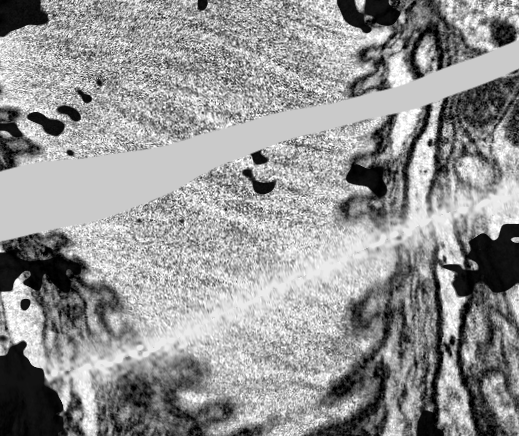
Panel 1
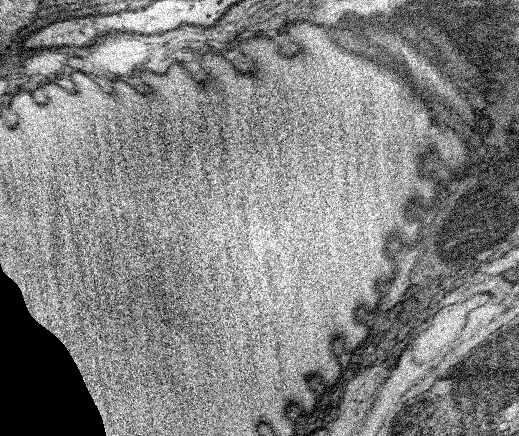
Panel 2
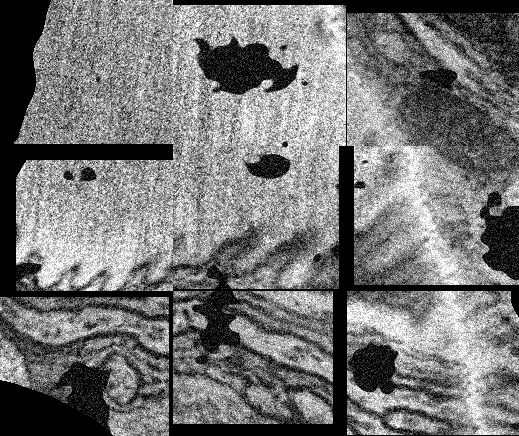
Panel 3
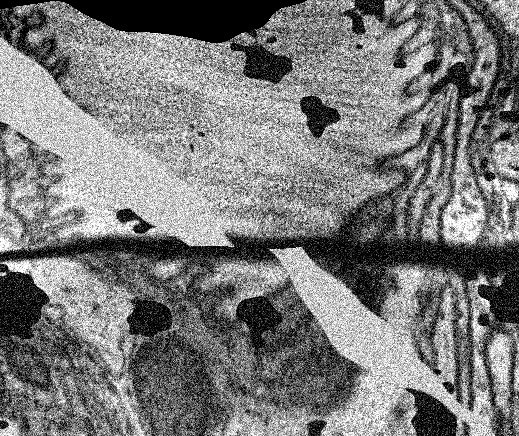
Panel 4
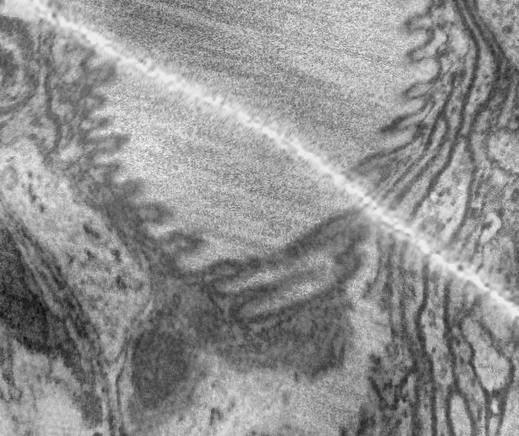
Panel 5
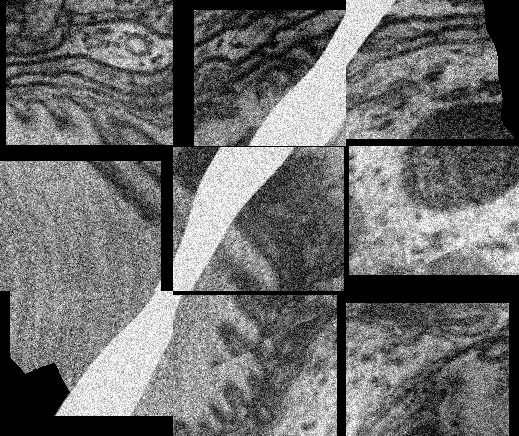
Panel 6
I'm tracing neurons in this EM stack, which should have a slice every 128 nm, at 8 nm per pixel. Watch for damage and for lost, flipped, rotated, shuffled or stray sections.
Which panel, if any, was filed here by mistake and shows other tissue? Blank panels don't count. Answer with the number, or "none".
none

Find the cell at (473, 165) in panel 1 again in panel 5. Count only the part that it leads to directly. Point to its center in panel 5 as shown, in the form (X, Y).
(512, 150)

